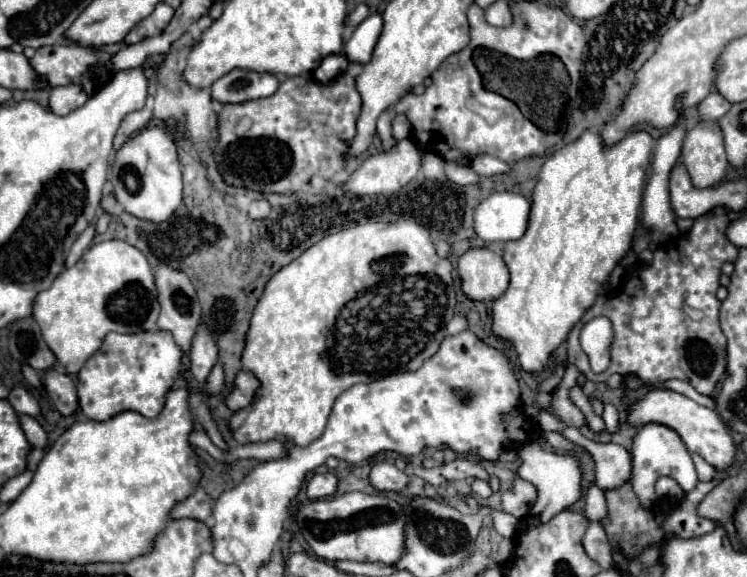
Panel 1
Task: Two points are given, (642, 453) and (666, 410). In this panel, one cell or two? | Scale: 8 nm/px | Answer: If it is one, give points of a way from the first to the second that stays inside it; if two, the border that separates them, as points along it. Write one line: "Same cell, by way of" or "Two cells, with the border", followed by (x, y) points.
Two cells, with the border (638, 430), (642, 426), (649, 425), (649, 423), (665, 425), (665, 427), (669, 427), (669, 429), (673, 429), (673, 431), (679, 434), (689, 452)

